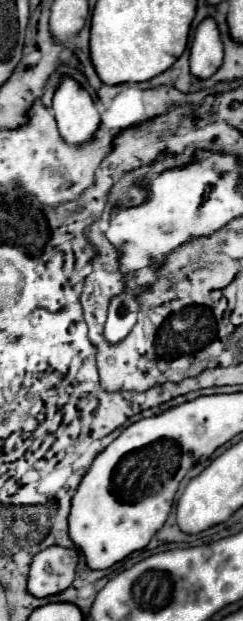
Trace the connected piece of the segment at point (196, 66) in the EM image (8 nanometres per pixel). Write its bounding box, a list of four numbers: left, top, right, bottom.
[191,16,223,78]

